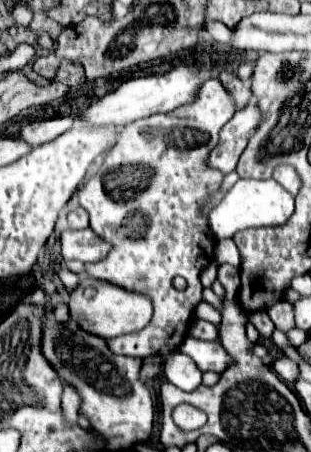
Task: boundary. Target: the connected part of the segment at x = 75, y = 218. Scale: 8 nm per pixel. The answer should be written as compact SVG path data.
M76 207L68 213L68 227L70 229L84 229L88 227L88 213L82 207Z

